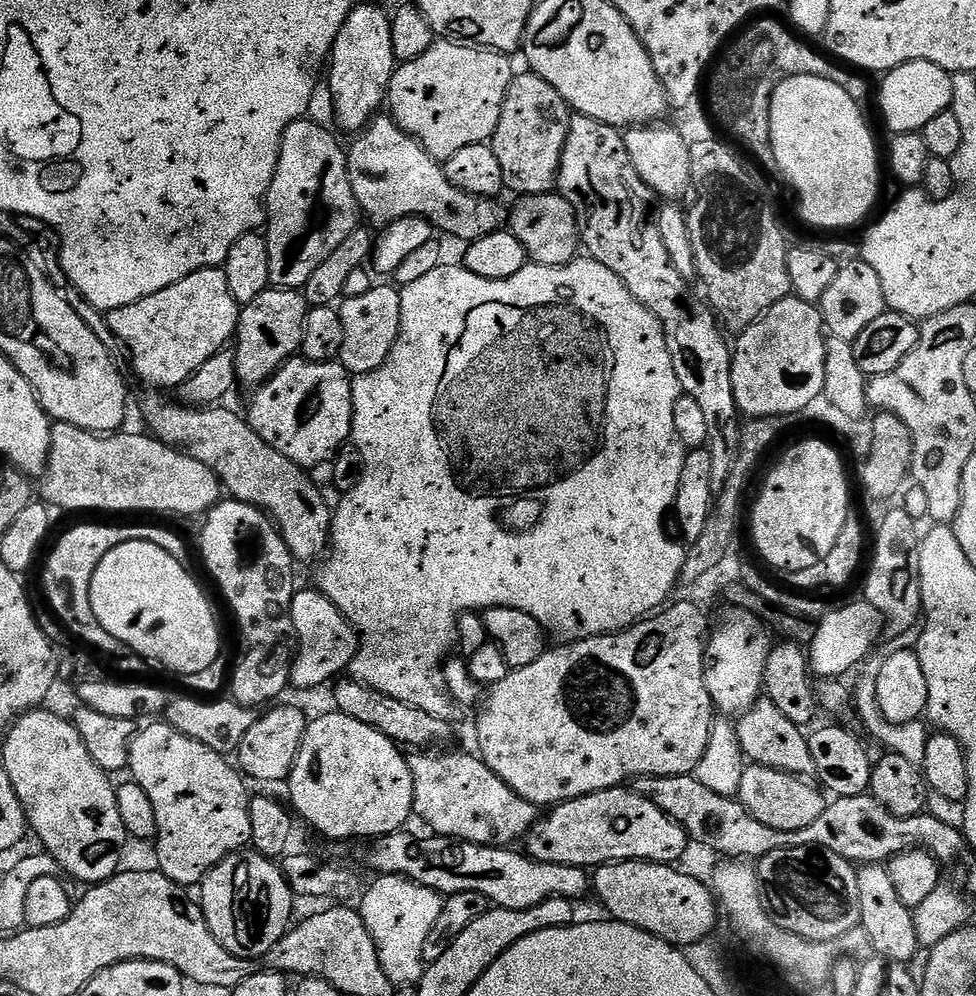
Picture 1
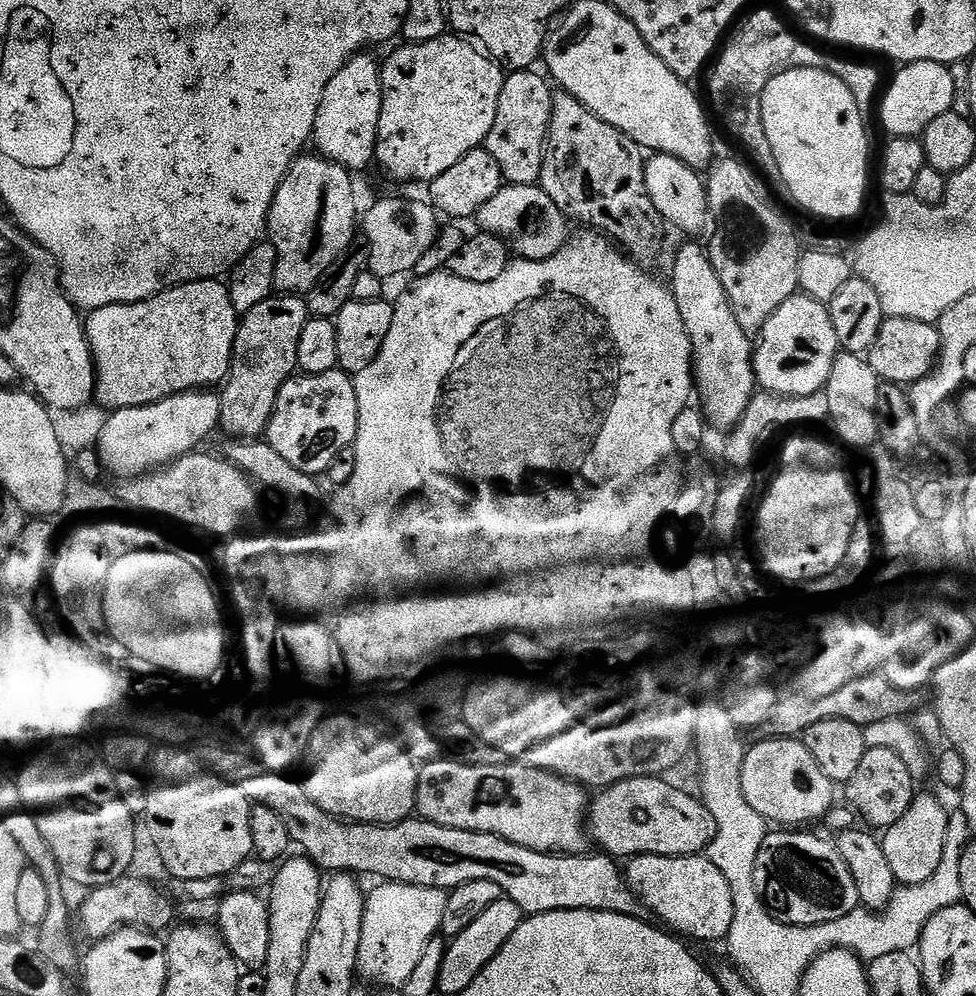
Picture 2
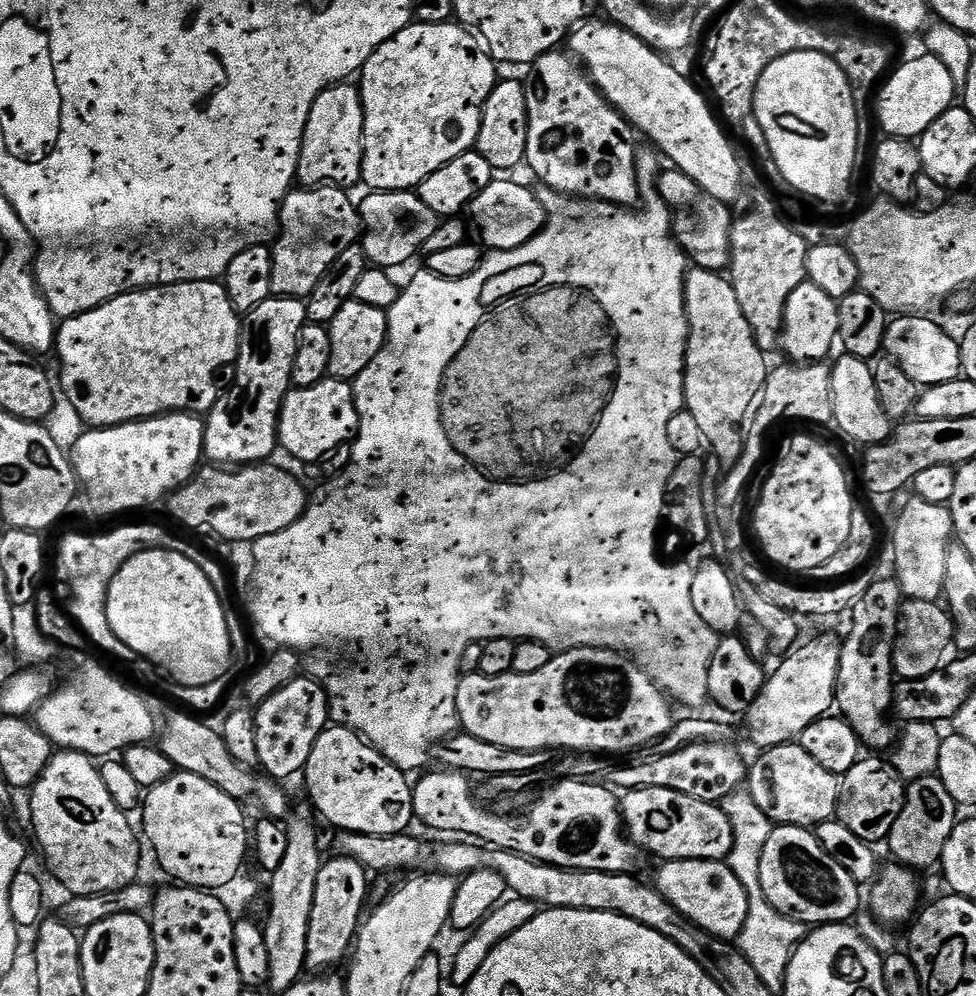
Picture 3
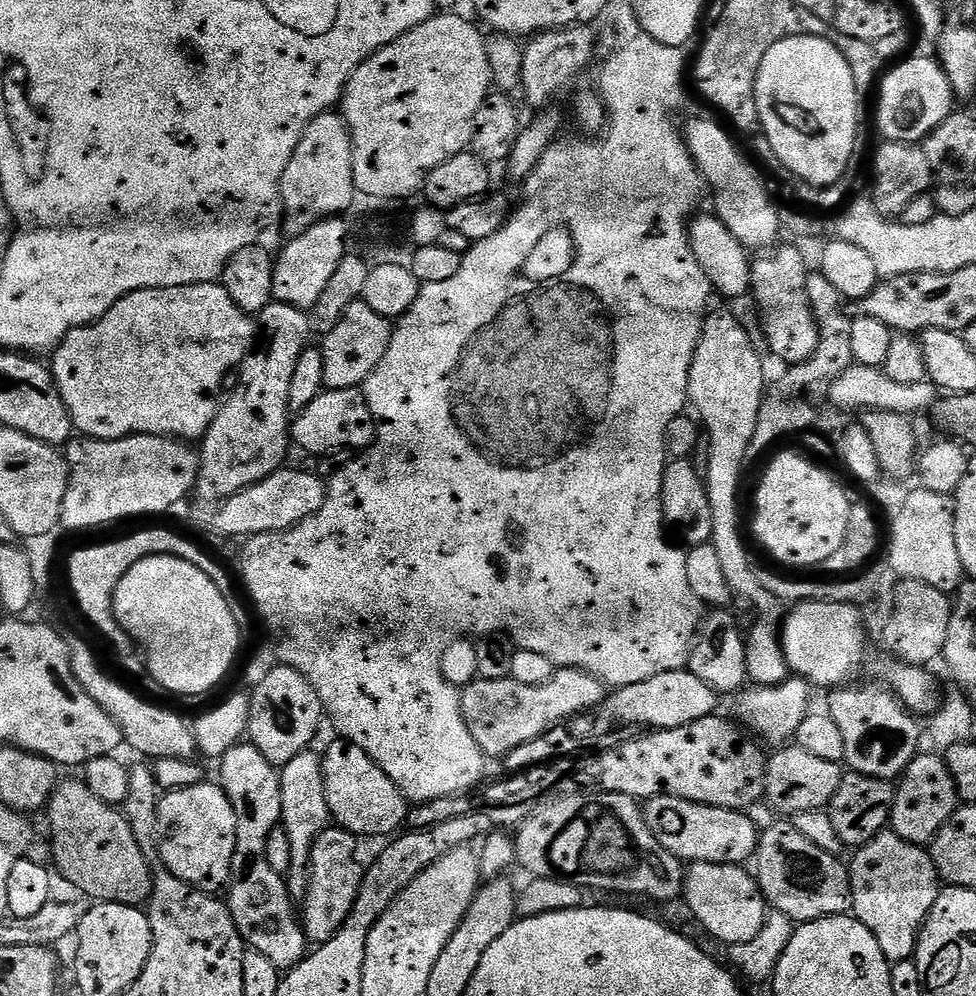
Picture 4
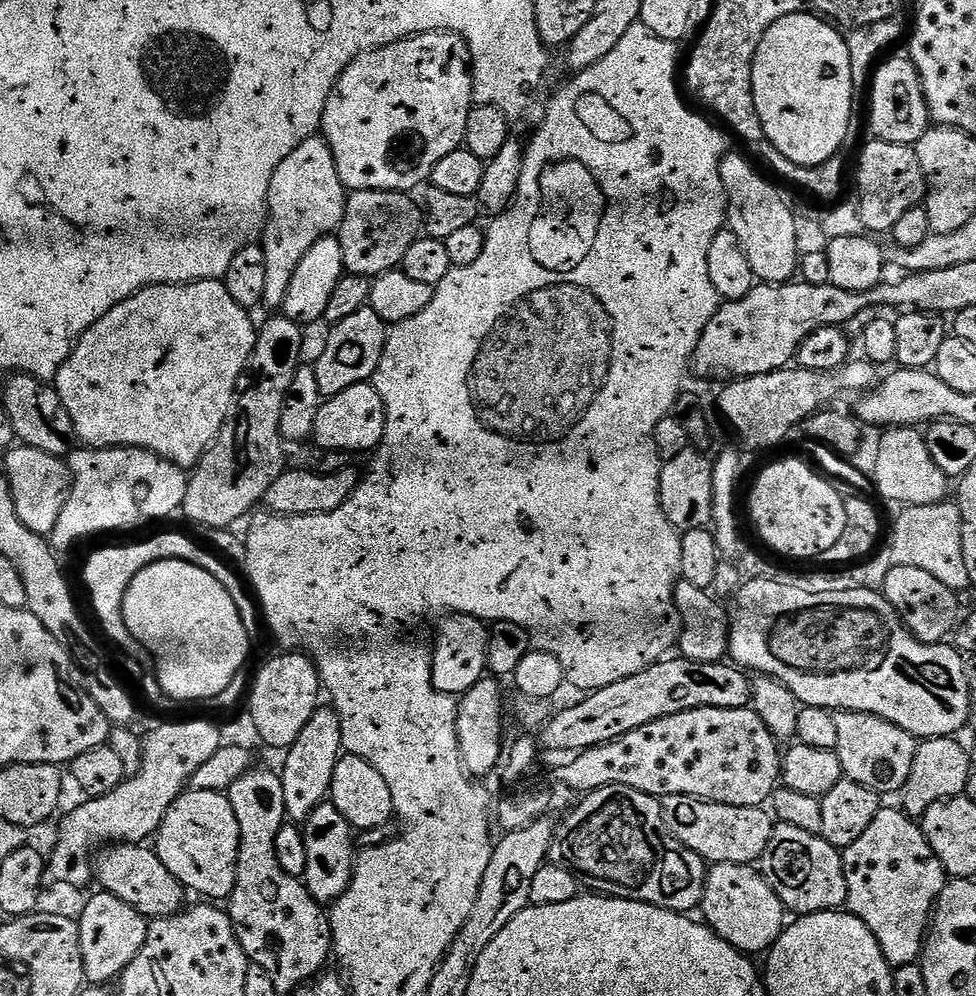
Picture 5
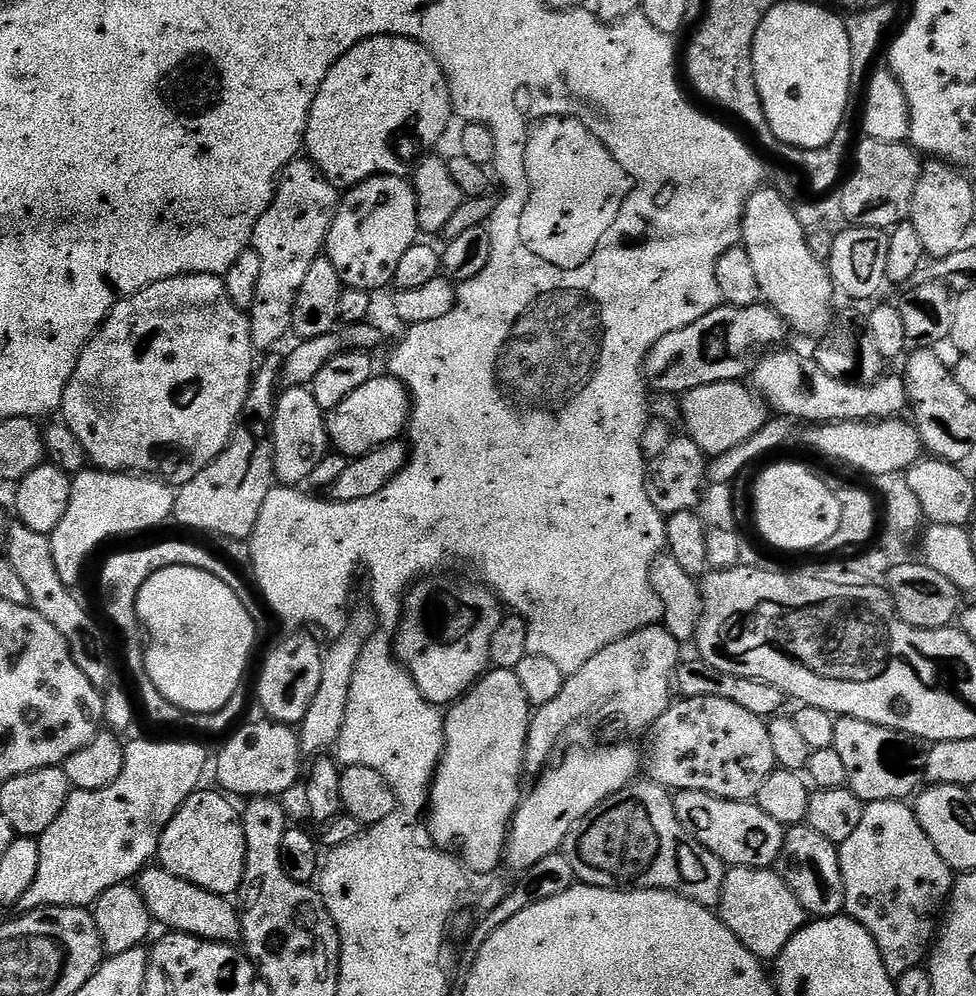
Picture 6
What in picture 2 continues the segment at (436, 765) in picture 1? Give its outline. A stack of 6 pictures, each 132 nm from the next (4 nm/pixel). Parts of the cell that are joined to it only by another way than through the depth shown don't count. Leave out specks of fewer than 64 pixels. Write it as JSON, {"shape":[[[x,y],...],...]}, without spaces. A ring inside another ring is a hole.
{"shape":[[[464,774],[459,778],[436,778],[440,780],[433,784],[421,783],[416,790],[415,807],[419,819],[440,828],[496,836],[532,852],[580,854],[585,851],[590,800],[584,797],[585,791],[579,785],[542,774],[533,775],[536,776],[533,780],[516,780],[507,784],[492,775],[496,774],[483,778]]]}

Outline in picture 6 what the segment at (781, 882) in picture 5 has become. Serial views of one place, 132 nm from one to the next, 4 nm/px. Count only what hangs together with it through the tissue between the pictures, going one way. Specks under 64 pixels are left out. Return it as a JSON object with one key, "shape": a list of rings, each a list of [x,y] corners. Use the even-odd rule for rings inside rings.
{"shape":[[[806,826],[789,827],[784,833],[778,871],[809,917],[839,916],[844,912],[844,883],[840,869],[840,853],[837,845],[822,838],[822,834]]]}

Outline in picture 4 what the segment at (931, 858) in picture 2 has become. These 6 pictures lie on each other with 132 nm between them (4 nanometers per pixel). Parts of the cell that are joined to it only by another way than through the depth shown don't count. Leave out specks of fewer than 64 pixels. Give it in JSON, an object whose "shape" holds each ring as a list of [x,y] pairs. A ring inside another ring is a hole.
{"shape":[[[917,754],[903,776],[899,777],[895,790],[891,831],[897,832],[903,840],[911,844],[931,845],[938,830],[942,830],[942,826],[954,815],[958,807],[954,778],[943,755]]]}

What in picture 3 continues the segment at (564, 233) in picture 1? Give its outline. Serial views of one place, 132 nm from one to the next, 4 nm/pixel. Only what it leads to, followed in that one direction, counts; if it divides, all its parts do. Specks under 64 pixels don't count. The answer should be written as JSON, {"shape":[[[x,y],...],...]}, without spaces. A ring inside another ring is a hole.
{"shape":[[[512,178],[492,179],[492,181],[490,182],[490,186],[486,186],[486,190],[482,190],[482,194],[478,194],[478,198],[474,198],[474,202],[472,204],[469,204],[466,209],[467,215],[469,214],[472,215],[473,225],[471,224],[471,227],[474,229],[474,232],[475,232],[474,227],[476,227],[476,232],[478,235],[480,235],[480,237],[478,237],[479,243],[483,245],[485,249],[491,250],[493,252],[505,252],[506,250],[514,250],[518,246],[522,246],[526,242],[530,242],[531,240],[533,240],[533,238],[535,238],[536,235],[538,235],[540,231],[542,231],[546,223],[546,213],[544,211],[544,207],[542,206],[542,202],[540,201],[539,195],[537,195],[535,191],[532,193],[531,190],[528,189],[526,185],[519,184],[519,182],[516,180],[508,180],[508,179]]]}

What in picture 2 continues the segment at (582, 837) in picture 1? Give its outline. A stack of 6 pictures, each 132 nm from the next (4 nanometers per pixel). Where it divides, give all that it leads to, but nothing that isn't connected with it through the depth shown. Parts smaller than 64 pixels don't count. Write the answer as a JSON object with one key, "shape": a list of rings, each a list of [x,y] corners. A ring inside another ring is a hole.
{"shape":[[[637,778],[634,780],[623,780],[621,784],[614,784],[611,788],[601,791],[597,800],[593,799],[590,804],[590,840],[597,844],[601,853],[607,854],[613,858],[631,858],[633,856],[699,856],[707,849],[708,845],[716,838],[716,823],[706,810],[706,806],[695,795],[687,796],[684,792],[679,792],[676,788],[671,788],[668,784],[660,784],[656,778]]]}

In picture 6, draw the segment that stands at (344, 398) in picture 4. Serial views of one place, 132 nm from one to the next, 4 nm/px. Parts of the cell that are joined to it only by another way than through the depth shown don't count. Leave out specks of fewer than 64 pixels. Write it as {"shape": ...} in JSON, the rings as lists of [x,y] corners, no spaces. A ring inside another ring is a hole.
{"shape":[[[390,374],[383,375],[373,375],[372,379],[367,380],[362,386],[358,386],[358,390],[354,390],[354,394],[350,394],[350,398],[346,398],[335,410],[327,413],[328,438],[331,447],[339,455],[349,458],[365,456],[367,452],[374,451],[378,446],[399,441],[405,435],[406,425],[410,415],[408,390],[404,387],[401,380],[394,379]]]}

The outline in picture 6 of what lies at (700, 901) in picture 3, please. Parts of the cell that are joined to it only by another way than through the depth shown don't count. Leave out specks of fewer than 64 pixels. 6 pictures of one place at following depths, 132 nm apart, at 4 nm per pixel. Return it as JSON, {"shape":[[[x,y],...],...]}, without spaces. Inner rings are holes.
{"shape":[[[734,868],[724,873],[722,898],[718,909],[720,921],[732,931],[761,962],[775,961],[781,950],[806,923],[804,907],[794,898],[790,886],[772,868]]]}

